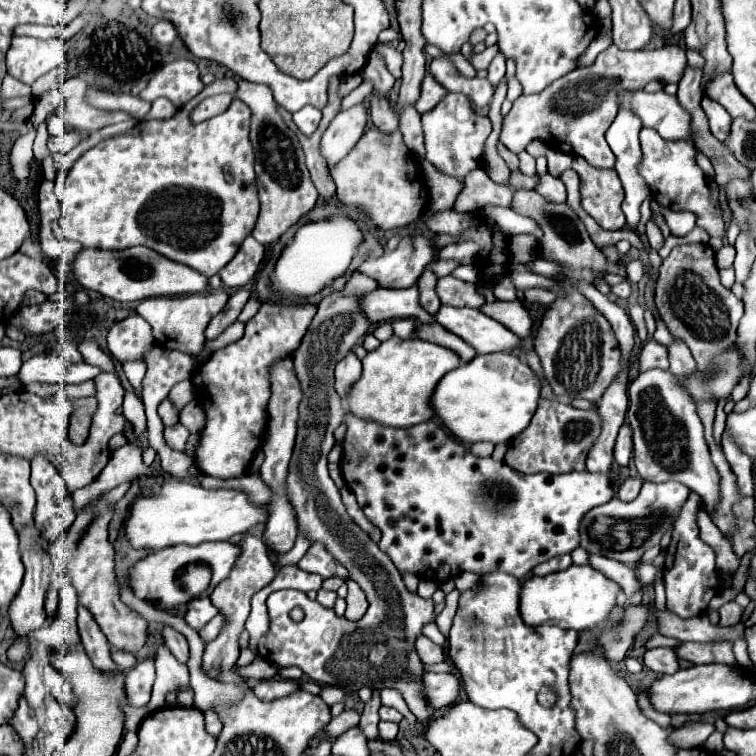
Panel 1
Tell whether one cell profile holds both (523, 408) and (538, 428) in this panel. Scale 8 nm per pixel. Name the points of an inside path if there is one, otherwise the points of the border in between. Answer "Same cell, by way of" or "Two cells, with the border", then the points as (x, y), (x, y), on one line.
Two cells, with the border (509, 442), (529, 426), (537, 410), (540, 398)

